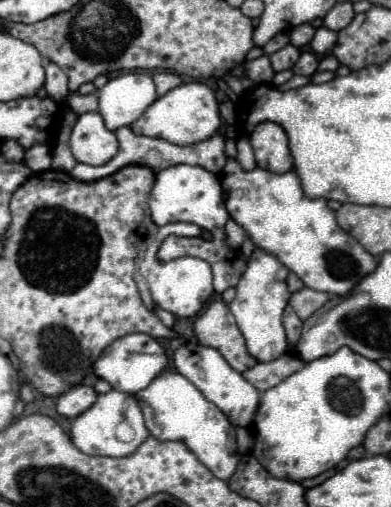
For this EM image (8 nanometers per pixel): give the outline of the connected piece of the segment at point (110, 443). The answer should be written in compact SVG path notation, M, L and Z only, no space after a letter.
M119 390L99 394L97 402L89 410L79 414L71 424L73 444L81 452L91 454L91 456L113 456L113 458L129 456L129 454L133 454L133 450L137 450L137 446L147 436L149 436L149 432L145 428L143 414L141 414L137 400L133 398L133 394L119 392Z

